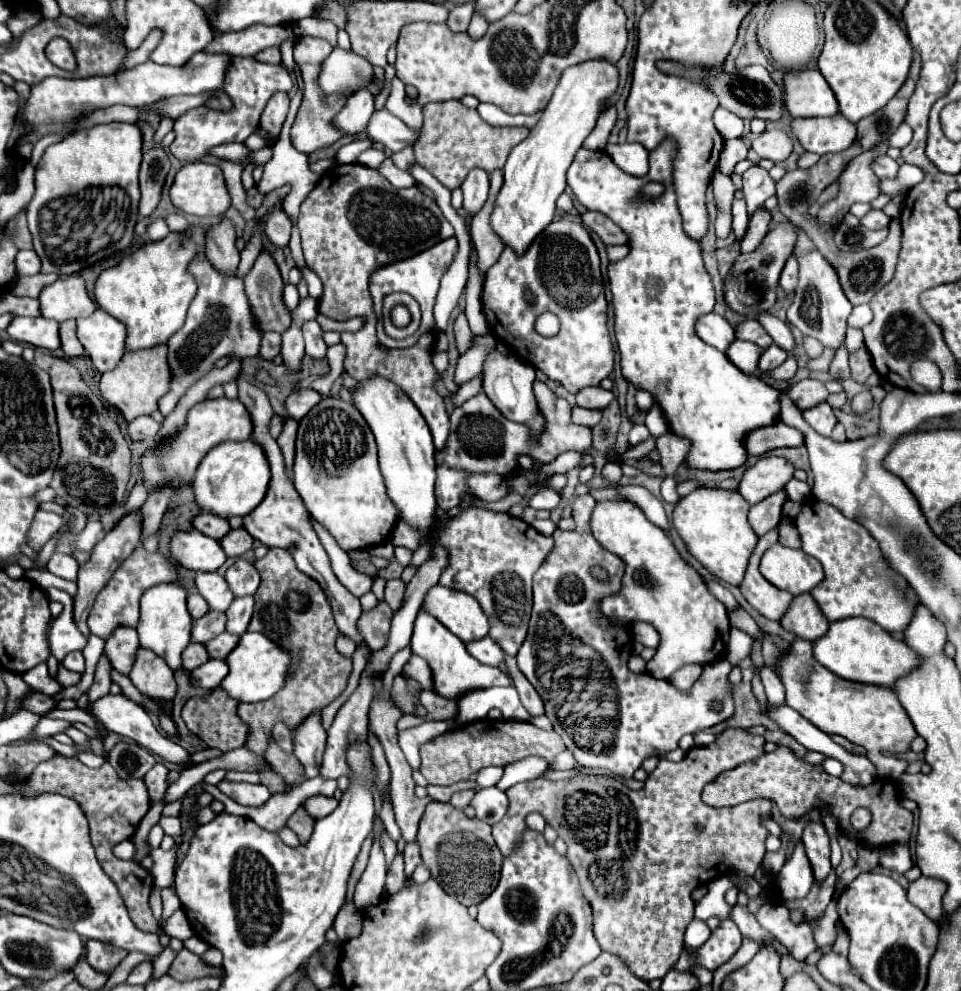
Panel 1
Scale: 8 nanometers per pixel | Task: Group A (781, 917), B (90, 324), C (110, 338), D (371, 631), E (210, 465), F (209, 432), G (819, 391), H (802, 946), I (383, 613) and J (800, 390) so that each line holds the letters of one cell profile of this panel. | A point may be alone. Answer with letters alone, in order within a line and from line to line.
A H
B C
D I
E
F
G J

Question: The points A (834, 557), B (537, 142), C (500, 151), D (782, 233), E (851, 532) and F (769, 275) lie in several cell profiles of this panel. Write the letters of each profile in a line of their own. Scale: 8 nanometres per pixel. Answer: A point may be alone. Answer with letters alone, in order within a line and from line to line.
A E
B
C
D F

